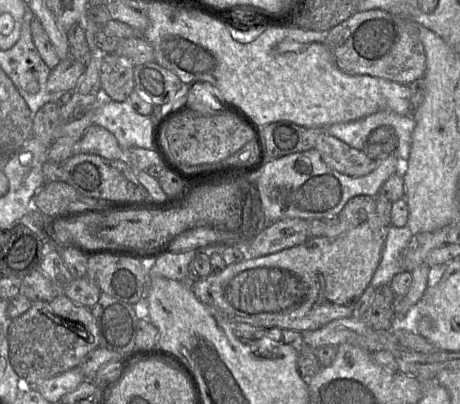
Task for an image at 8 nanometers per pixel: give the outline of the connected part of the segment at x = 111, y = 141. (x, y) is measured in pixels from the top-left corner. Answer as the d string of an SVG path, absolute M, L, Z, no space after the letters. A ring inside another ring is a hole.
M92 124L76 143L75 154L88 153L109 160L123 159L123 150L116 137L102 126Z

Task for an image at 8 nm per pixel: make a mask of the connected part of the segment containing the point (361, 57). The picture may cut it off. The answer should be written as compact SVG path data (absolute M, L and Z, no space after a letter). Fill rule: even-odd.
M387 11L356 12L327 31L328 45L340 70L351 75L368 75L409 85L423 77L426 53L416 23Z

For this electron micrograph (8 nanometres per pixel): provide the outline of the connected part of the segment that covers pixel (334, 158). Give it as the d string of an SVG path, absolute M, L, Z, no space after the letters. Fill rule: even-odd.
M328 133L318 137L315 148L323 161L341 174L361 177L374 169L374 160L370 159L362 150L352 148Z

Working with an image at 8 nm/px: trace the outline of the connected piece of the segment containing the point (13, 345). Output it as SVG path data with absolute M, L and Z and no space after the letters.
M61 292L52 301L32 302L25 313L11 320L8 330L10 364L18 377L30 385L79 366L82 359L97 347L99 330L90 308L74 303Z

